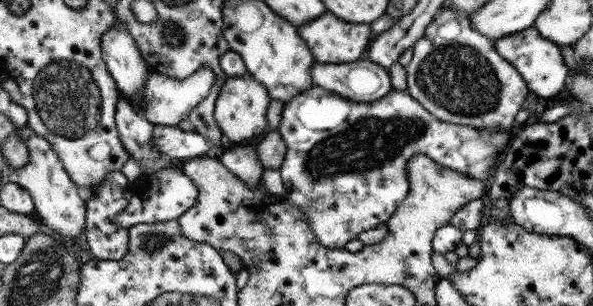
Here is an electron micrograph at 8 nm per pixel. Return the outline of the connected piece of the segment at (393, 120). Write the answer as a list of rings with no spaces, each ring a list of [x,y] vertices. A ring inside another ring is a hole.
[[[315,85],[312,88],[301,92],[299,95],[293,97],[292,100],[289,100],[284,104],[282,118],[277,131],[281,134],[281,137],[286,143],[286,154],[279,173],[281,175],[282,182],[286,187],[287,194],[285,197],[289,201],[293,202],[293,205],[297,205],[297,207],[301,209],[301,213],[305,215],[305,219],[307,219],[311,224],[311,229],[313,234],[316,235],[317,241],[319,241],[321,245],[327,246],[328,249],[342,249],[345,248],[347,243],[360,236],[361,233],[369,232],[371,229],[375,230],[380,224],[391,220],[393,213],[396,212],[396,210],[400,208],[400,205],[408,198],[408,194],[411,192],[411,179],[408,175],[408,162],[413,156],[416,156],[418,153],[421,155],[428,155],[434,162],[437,162],[438,165],[447,166],[451,170],[460,170],[461,174],[473,175],[473,178],[487,182],[489,171],[491,171],[491,168],[496,165],[497,157],[506,151],[506,148],[514,134],[520,127],[523,126],[524,124],[518,125],[514,123],[513,127],[508,130],[493,131],[487,128],[484,130],[475,129],[470,128],[469,126],[442,122],[440,118],[436,118],[432,113],[429,113],[428,110],[416,100],[416,98],[413,98],[411,94],[408,94],[406,91],[402,92],[393,89],[389,91],[385,97],[374,102],[365,103],[356,102],[349,98],[343,99],[340,94],[335,94],[332,91]]]

